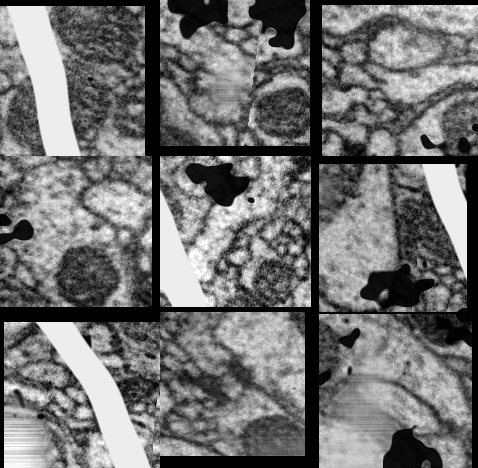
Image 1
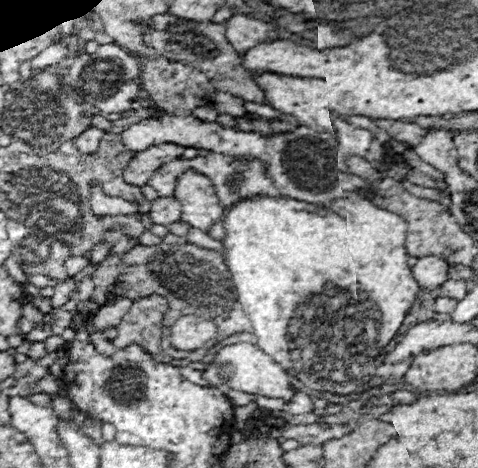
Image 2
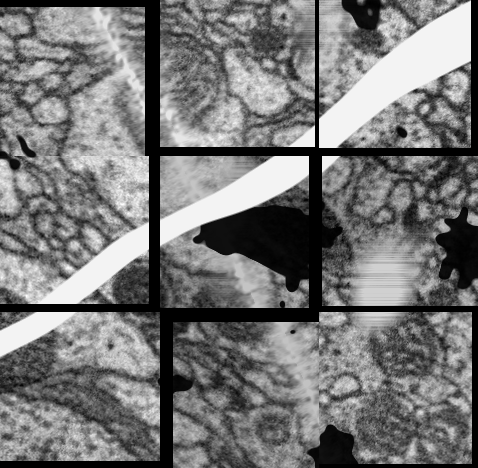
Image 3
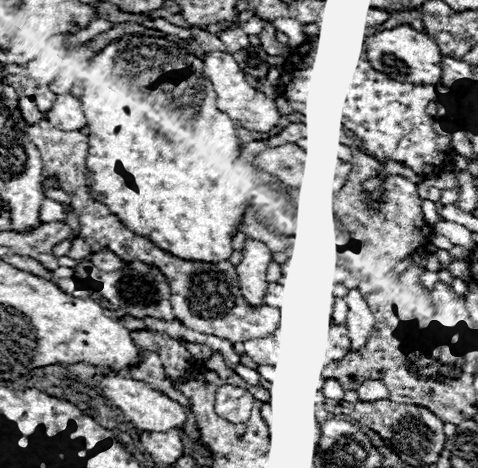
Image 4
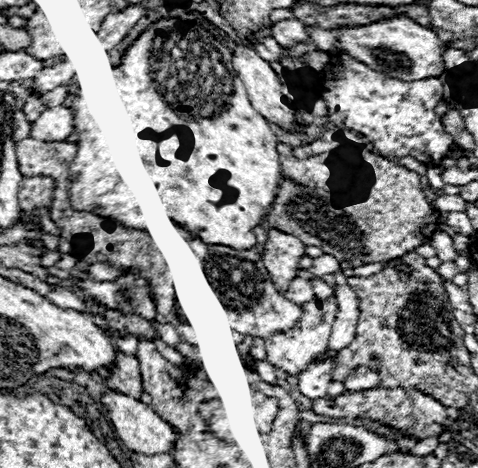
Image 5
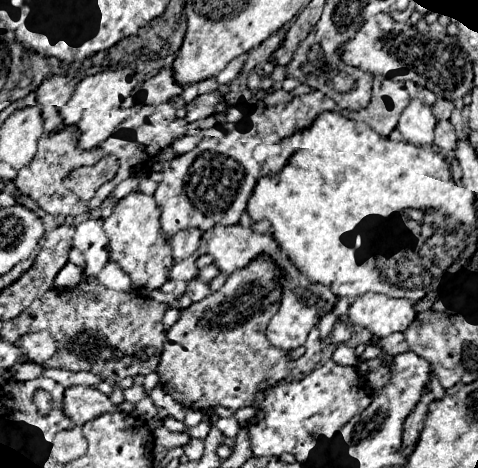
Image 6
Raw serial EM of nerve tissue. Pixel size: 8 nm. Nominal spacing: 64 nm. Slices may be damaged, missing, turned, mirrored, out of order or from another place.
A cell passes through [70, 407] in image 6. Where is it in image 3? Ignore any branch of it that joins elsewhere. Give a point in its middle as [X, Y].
[467, 298]

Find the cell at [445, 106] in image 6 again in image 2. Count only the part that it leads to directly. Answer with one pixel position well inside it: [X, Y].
[457, 289]

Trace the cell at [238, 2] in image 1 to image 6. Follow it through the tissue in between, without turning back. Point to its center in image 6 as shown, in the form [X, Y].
[230, 250]

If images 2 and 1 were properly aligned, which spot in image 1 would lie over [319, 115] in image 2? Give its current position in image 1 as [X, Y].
[416, 353]

